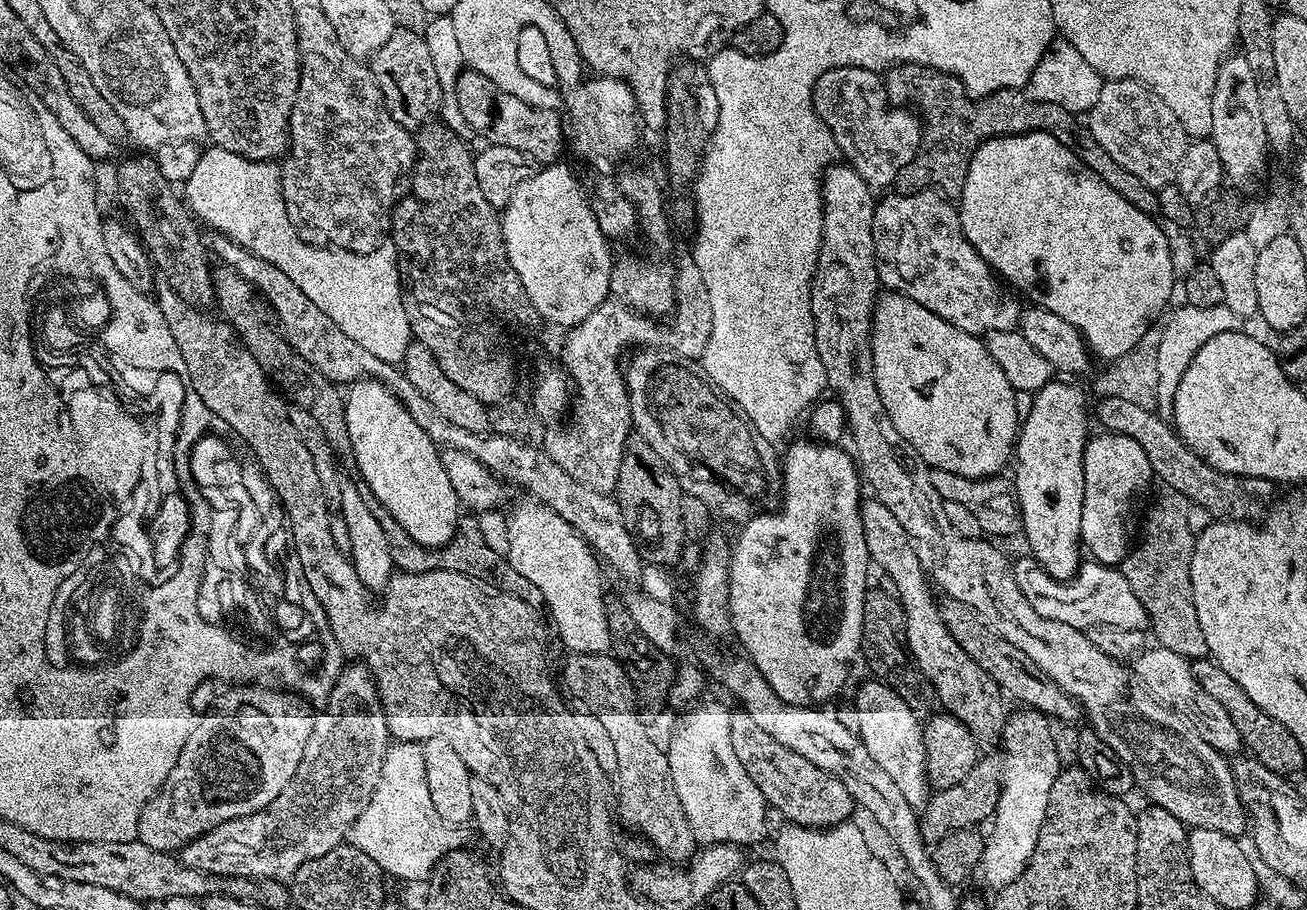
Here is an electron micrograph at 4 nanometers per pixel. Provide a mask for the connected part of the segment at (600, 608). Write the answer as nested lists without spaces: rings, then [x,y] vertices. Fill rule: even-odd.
[[[539,502],[520,504],[508,516],[510,526],[510,550],[507,554],[508,563],[512,564],[522,578],[530,578],[534,586],[538,586],[540,599],[552,611],[552,620],[556,623],[556,632],[560,640],[569,649],[569,653],[603,652],[612,647],[608,633],[608,619],[604,609],[606,589],[600,585],[600,568],[597,557],[589,545],[571,528],[554,510]]]

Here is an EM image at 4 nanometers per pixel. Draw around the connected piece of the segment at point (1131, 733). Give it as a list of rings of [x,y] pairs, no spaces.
[[[847,162],[833,163],[824,173],[822,191],[824,225],[816,273],[812,279],[814,338],[822,366],[826,370],[827,387],[836,391],[833,392],[835,399],[844,407],[855,459],[863,479],[872,483],[876,491],[873,492],[875,499],[880,500],[882,506],[886,506],[886,510],[898,518],[898,522],[902,522],[902,530],[906,530],[912,539],[918,562],[922,562],[931,583],[937,589],[944,588],[944,596],[953,596],[958,602],[966,602],[966,606],[980,615],[989,628],[993,628],[1002,638],[1014,642],[1014,646],[1018,646],[1018,650],[1022,650],[1022,654],[1026,654],[1026,658],[1030,658],[1030,662],[1042,670],[1042,674],[1046,674],[1046,678],[1054,678],[1054,682],[1058,682],[1058,686],[1062,686],[1062,690],[1066,690],[1066,694],[1070,694],[1080,705],[1086,720],[1088,716],[1087,723],[1098,734],[1098,738],[1102,738],[1106,746],[1110,746],[1110,750],[1114,750],[1114,754],[1118,754],[1118,758],[1130,766],[1139,791],[1144,791],[1151,803],[1174,814],[1174,818],[1181,820],[1189,829],[1222,830],[1222,834],[1227,836],[1243,837],[1243,832],[1244,835],[1246,832],[1246,809],[1236,788],[1229,757],[1202,742],[1195,728],[1173,708],[1155,700],[1136,679],[1127,663],[1102,654],[1102,650],[1090,642],[1087,631],[1066,626],[1066,622],[1054,622],[1054,618],[1042,618],[1042,614],[1038,614],[1038,610],[1026,602],[1026,594],[1022,594],[1018,588],[1010,560],[992,545],[995,543],[984,538],[962,537],[953,531],[950,519],[946,518],[944,501],[940,499],[938,490],[934,490],[934,482],[930,482],[928,465],[914,450],[914,446],[910,446],[910,442],[906,442],[906,438],[894,430],[894,422],[890,422],[890,414],[886,414],[886,406],[882,406],[882,394],[878,394],[874,378],[872,312],[876,309],[878,293],[882,288],[880,276],[876,273],[872,229],[877,197],[872,197],[875,196],[873,189]]]

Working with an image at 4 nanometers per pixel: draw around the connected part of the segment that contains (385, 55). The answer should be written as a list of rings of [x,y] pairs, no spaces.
[[[397,27],[396,32],[390,34],[390,38],[386,38],[386,42],[382,42],[382,46],[372,53],[370,67],[374,82],[378,82],[378,90],[382,90],[386,110],[394,122],[409,130],[419,130],[435,117],[432,115],[440,108],[442,93],[430,49],[419,31]]]

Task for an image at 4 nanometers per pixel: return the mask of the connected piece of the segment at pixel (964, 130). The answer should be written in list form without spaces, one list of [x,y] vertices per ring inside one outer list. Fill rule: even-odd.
[[[897,64],[887,69],[882,79],[889,100],[907,102],[922,117],[918,150],[912,161],[902,166],[896,175],[894,188],[901,196],[935,190],[949,198],[959,197],[970,170],[972,155],[982,142],[995,136],[1017,136],[1028,132],[1058,138],[1065,152],[1071,152],[1081,164],[1094,170],[1094,174],[1098,174],[1106,186],[1118,190],[1118,194],[1122,194],[1130,206],[1138,206],[1138,210],[1150,217],[1159,213],[1157,189],[1146,186],[1142,178],[1134,178],[1130,170],[1122,170],[1122,166],[1118,166],[1118,162],[1106,154],[1104,147],[1098,146],[1087,123],[1075,112],[1054,106],[1054,102],[1030,100],[1019,88],[1003,88],[975,100],[968,95],[959,78],[939,72],[936,68],[926,68],[923,64]]]

